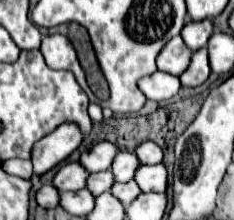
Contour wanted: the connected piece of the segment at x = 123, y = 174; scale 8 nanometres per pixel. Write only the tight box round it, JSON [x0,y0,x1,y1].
[111,151,141,183]

